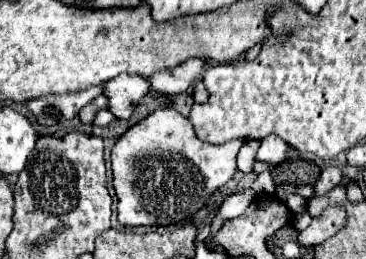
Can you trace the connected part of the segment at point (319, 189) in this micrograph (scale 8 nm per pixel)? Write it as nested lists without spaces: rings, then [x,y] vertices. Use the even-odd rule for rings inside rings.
[[[330,165],[330,167],[322,169],[320,179],[314,183],[314,197],[326,195],[328,191],[332,191],[332,189],[334,189],[336,185],[340,185],[342,181],[344,181],[344,177],[342,177],[342,171],[340,171],[338,167]]]

